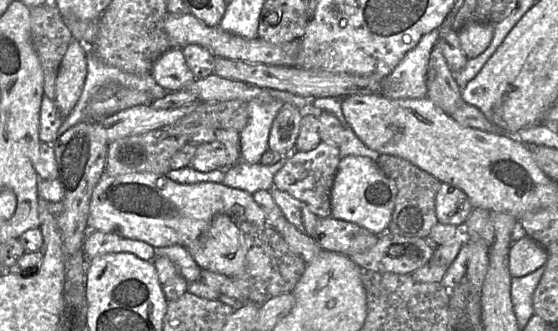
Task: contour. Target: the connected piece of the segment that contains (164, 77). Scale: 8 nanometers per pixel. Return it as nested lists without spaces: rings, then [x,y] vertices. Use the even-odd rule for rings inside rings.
[[[171,49],[153,64],[151,76],[168,92],[183,90],[196,78],[188,68],[181,49]]]

